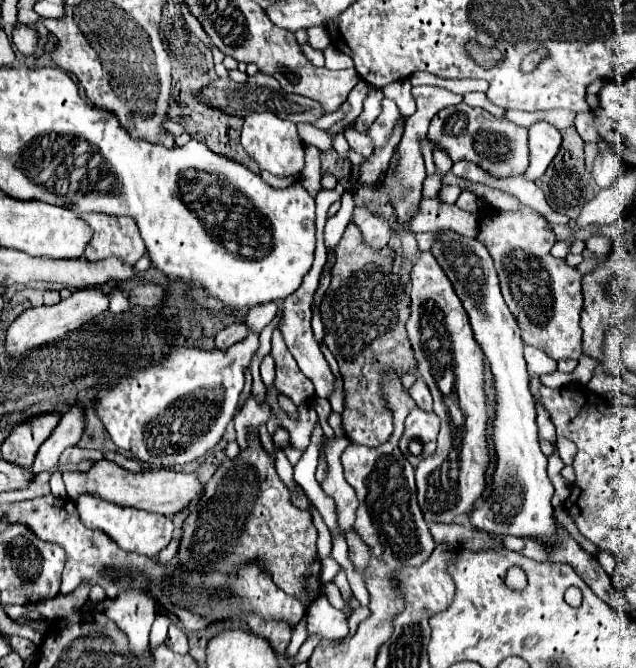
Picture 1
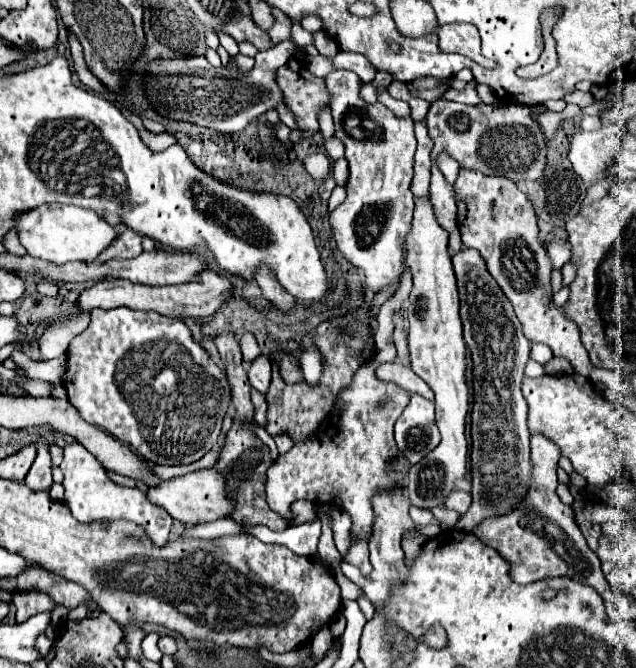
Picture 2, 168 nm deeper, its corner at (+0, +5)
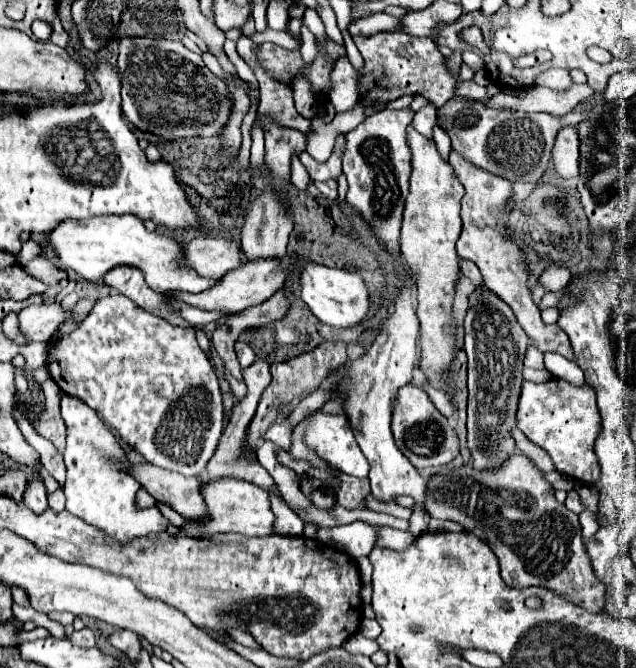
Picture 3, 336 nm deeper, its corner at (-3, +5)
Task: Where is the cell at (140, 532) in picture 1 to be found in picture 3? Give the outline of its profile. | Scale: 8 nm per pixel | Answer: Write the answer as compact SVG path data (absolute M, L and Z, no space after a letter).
M64 396L62 398L62 420L68 428L68 440L64 450L64 462L68 468L64 494L66 494L66 510L84 522L104 530L108 536L116 538L118 542L126 542L134 536L148 534L148 532L164 532L168 520L160 514L156 506L140 508L136 504L136 490L140 484L120 470L120 466L112 464L114 460L126 462L126 454L120 442L114 438L110 428L100 420L96 410L88 404L80 402L78 398Z

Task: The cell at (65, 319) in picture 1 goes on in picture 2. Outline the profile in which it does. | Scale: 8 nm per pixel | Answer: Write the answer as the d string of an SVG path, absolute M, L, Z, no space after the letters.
M203 272L201 282L191 282L191 284L179 284L179 286L145 286L145 284L133 284L129 280L103 280L87 288L79 296L79 312L91 312L93 308L117 308L117 306L127 306L127 308L137 308L137 310L153 310L165 316L193 316L193 318L205 318L213 316L223 302L233 298L233 284L223 278L217 272Z

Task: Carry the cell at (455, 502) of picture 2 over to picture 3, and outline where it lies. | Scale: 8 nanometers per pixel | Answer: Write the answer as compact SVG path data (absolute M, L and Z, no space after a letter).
M512 454L498 472L478 472L472 466L462 466L430 476L426 512L438 520L454 520L488 542L500 560L502 580L508 586L554 588L586 610L602 610L606 586L596 578L588 560L578 516L554 498L554 488L528 456Z

